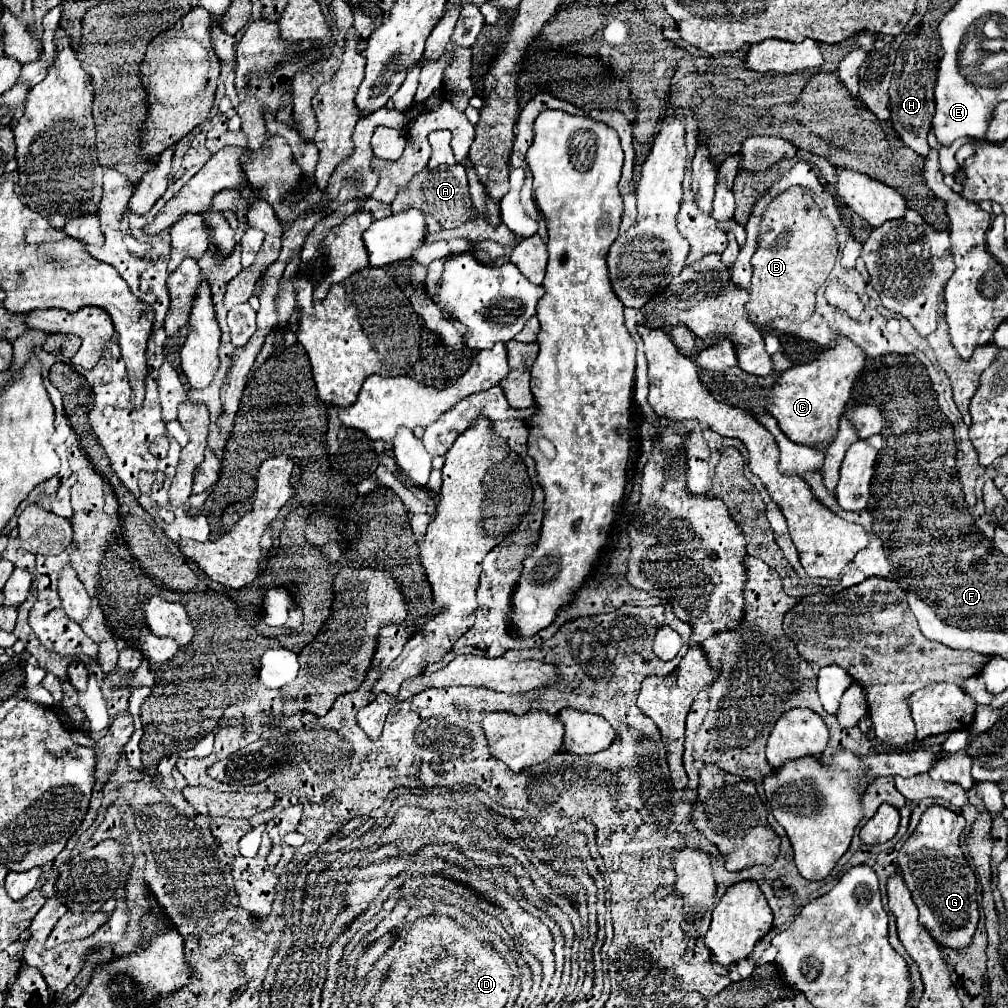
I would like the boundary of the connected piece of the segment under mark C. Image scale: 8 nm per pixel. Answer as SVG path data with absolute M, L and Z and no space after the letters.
M837 336L835 346L821 352L817 360L793 366L783 372L775 380L769 414L777 420L785 436L797 444L825 450L827 444L835 438L833 434L837 434L839 418L851 396L851 388L865 366L865 360L867 356L859 346L853 346L849 338Z

